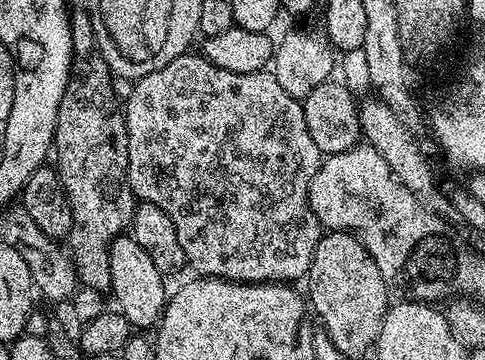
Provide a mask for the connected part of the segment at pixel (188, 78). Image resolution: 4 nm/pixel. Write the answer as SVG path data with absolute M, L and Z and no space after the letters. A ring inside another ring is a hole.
M184 54L173 58L173 62L169 62L165 66L161 66L161 70L153 70L153 74L145 74L140 80L134 81L130 85L131 93L125 96L125 115L127 117L127 181L133 190L136 201L152 204L153 206L161 206L161 210L165 210L165 214L169 214L169 218L173 222L173 226L177 230L177 238L181 241L181 248L185 250L185 261L191 264L192 273L198 274L203 278L214 278L217 280L236 280L238 284L269 284L272 282L299 282L306 277L311 271L311 263L313 262L313 254L319 245L321 235L321 225L314 216L313 210L309 206L310 202L310 182L321 163L321 153L317 150L317 142L313 142L313 137L309 135L309 126L305 126L305 114L300 101L295 100L289 94L285 94L285 90L281 90L281 82L277 82L274 71L264 70L254 72L253 74L233 74L233 70L221 70L221 66L213 66L213 62L209 62L201 54Z

